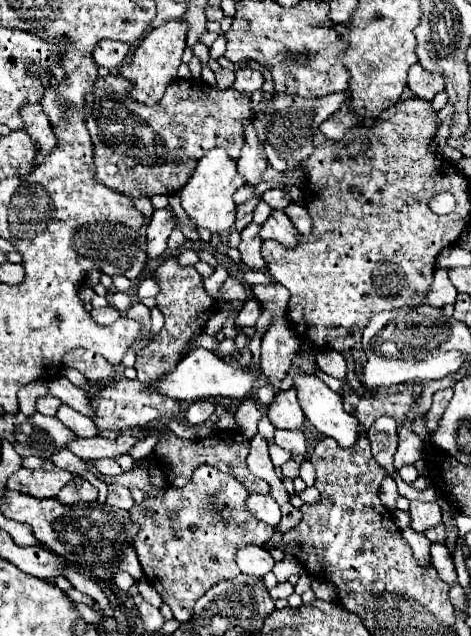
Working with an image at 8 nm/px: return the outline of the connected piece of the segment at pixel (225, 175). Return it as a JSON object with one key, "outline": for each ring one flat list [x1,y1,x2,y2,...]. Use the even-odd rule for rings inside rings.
{"outline":[[216,147,210,149,198,163,194,175,190,177,190,181,180,189,180,199,182,199,182,207,188,213,188,217,192,221,196,221,198,227,206,227,212,233,222,233,226,229,230,229,234,225,236,219,236,203,234,203,234,193,236,189,240,189,244,185,244,177,238,175,238,167,236,161,232,161,232,157,228,157,224,147]]}

